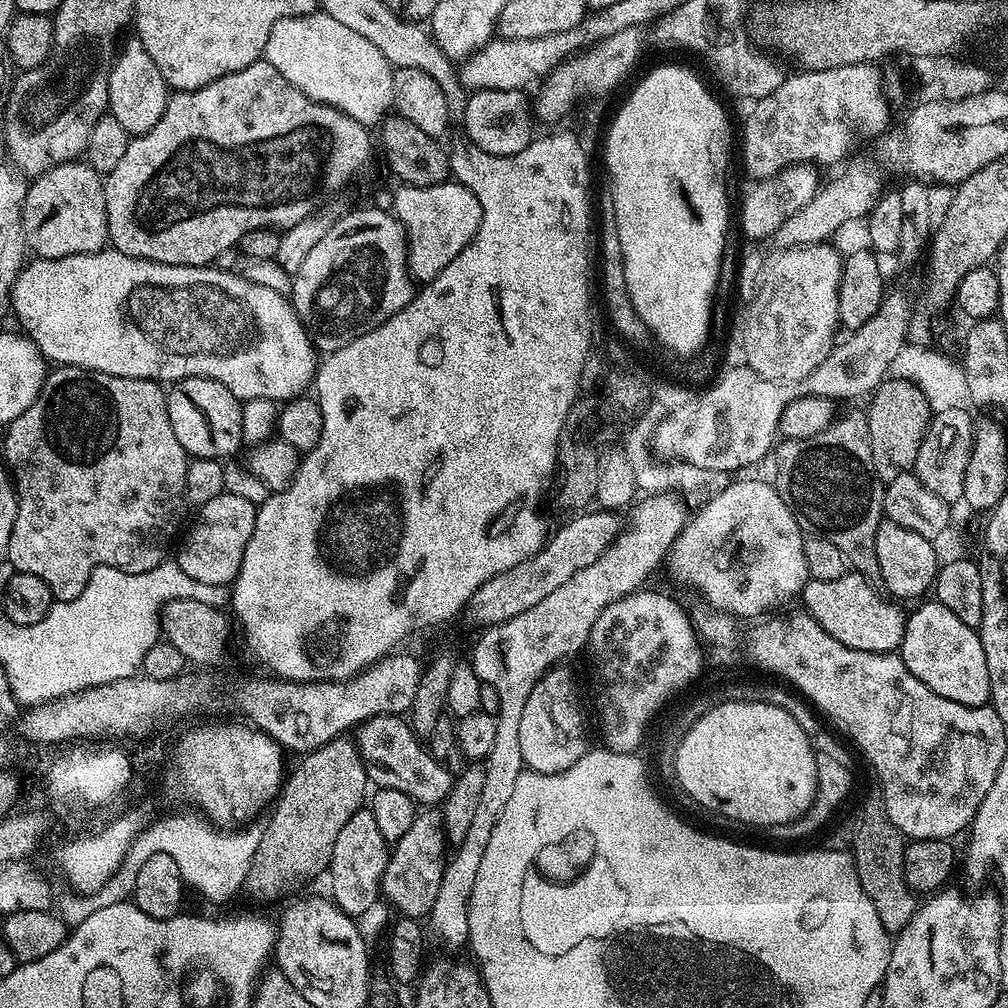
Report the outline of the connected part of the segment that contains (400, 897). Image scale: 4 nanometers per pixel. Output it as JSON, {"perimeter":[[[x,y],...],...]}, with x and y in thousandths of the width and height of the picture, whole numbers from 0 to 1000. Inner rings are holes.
{"perimeter":[[[429,800],[414,805],[407,823],[403,823],[403,827],[399,827],[399,831],[395,831],[388,838],[385,858],[377,875],[377,884],[380,892],[385,892],[397,904],[398,910],[416,914],[424,910],[425,904],[431,899],[431,890],[435,887],[435,879],[438,879],[442,856],[440,841],[442,842],[440,812]]]}

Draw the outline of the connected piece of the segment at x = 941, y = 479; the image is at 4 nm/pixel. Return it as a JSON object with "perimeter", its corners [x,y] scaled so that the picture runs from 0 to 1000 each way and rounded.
{"perimeter":[[[961,406],[938,407],[926,412],[921,430],[915,435],[915,442],[911,442],[908,469],[923,486],[923,490],[931,490],[941,502],[955,497],[955,479],[958,462],[961,461],[963,444],[966,442],[969,418],[964,418],[965,410]]]}

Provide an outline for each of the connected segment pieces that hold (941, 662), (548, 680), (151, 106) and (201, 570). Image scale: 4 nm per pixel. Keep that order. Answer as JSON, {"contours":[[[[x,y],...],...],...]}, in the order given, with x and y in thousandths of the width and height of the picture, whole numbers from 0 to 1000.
{"contours":[[[[933,598],[916,599],[897,616],[897,632],[891,644],[897,660],[911,677],[923,681],[927,688],[963,702],[977,701],[984,689],[982,665],[978,665],[978,645],[974,645],[971,626],[958,621],[945,606]]],[[[553,661],[544,664],[544,668],[538,672],[526,685],[526,692],[522,692],[522,705],[518,708],[518,717],[514,720],[514,737],[518,739],[518,752],[521,759],[529,766],[538,768],[554,768],[573,752],[577,752],[580,746],[584,745],[583,730],[579,727],[579,706],[575,703],[575,690],[571,688],[571,675],[560,664],[560,661]]],[[[134,38],[125,40],[118,45],[117,55],[107,68],[107,111],[117,117],[121,129],[132,136],[145,133],[145,129],[149,129],[157,122],[157,117],[161,117],[169,88],[161,77],[161,69],[153,65],[153,58],[145,54],[145,46],[141,46],[141,42]]],[[[221,488],[216,494],[204,498],[193,509],[194,517],[183,537],[180,535],[179,549],[174,549],[173,558],[181,565],[192,573],[192,577],[204,577],[208,581],[226,581],[234,574],[240,562],[240,554],[244,550],[244,542],[248,532],[252,530],[255,501],[238,494],[234,490]]]]}

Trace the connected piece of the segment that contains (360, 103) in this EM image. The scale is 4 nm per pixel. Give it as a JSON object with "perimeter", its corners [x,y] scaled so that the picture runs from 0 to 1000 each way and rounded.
{"perimeter":[[[322,14],[289,16],[272,22],[268,30],[268,38],[262,47],[261,59],[266,60],[268,65],[272,65],[272,69],[276,69],[276,73],[280,73],[284,81],[288,81],[288,85],[300,89],[304,97],[327,105],[351,117],[351,121],[362,125],[373,125],[390,110],[389,98],[391,97],[393,72],[388,62],[384,60],[382,54],[379,54],[379,50],[375,50],[375,47],[371,46],[366,39],[359,38],[353,31],[339,26],[334,19]]]}

